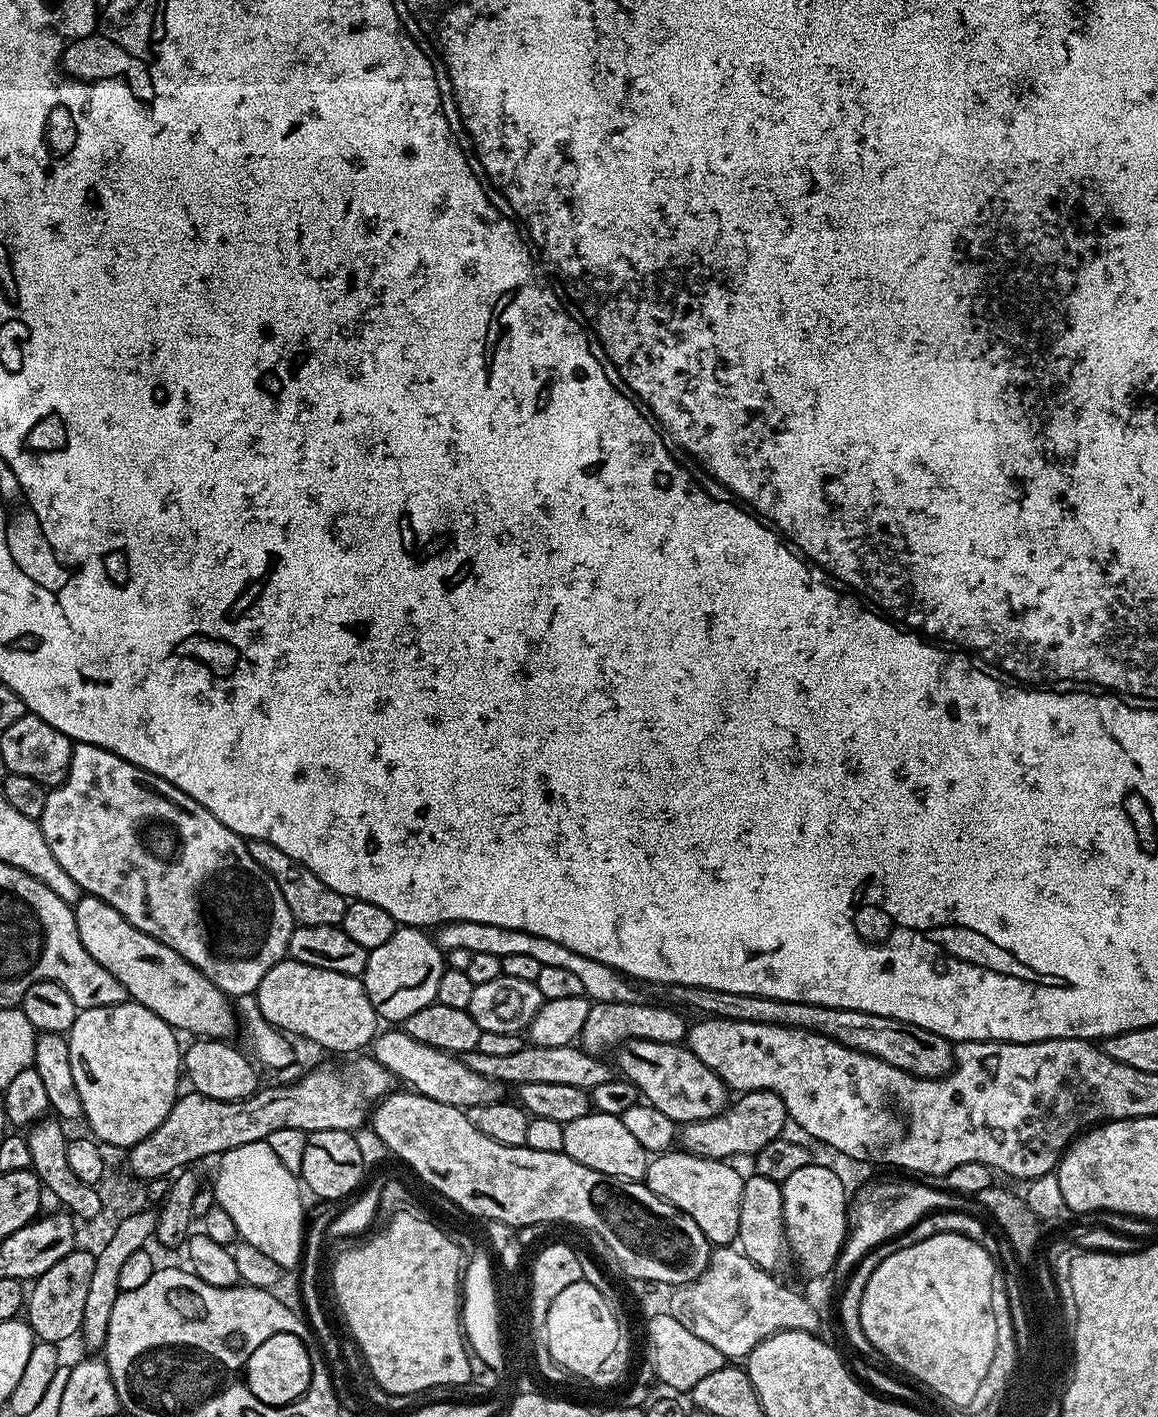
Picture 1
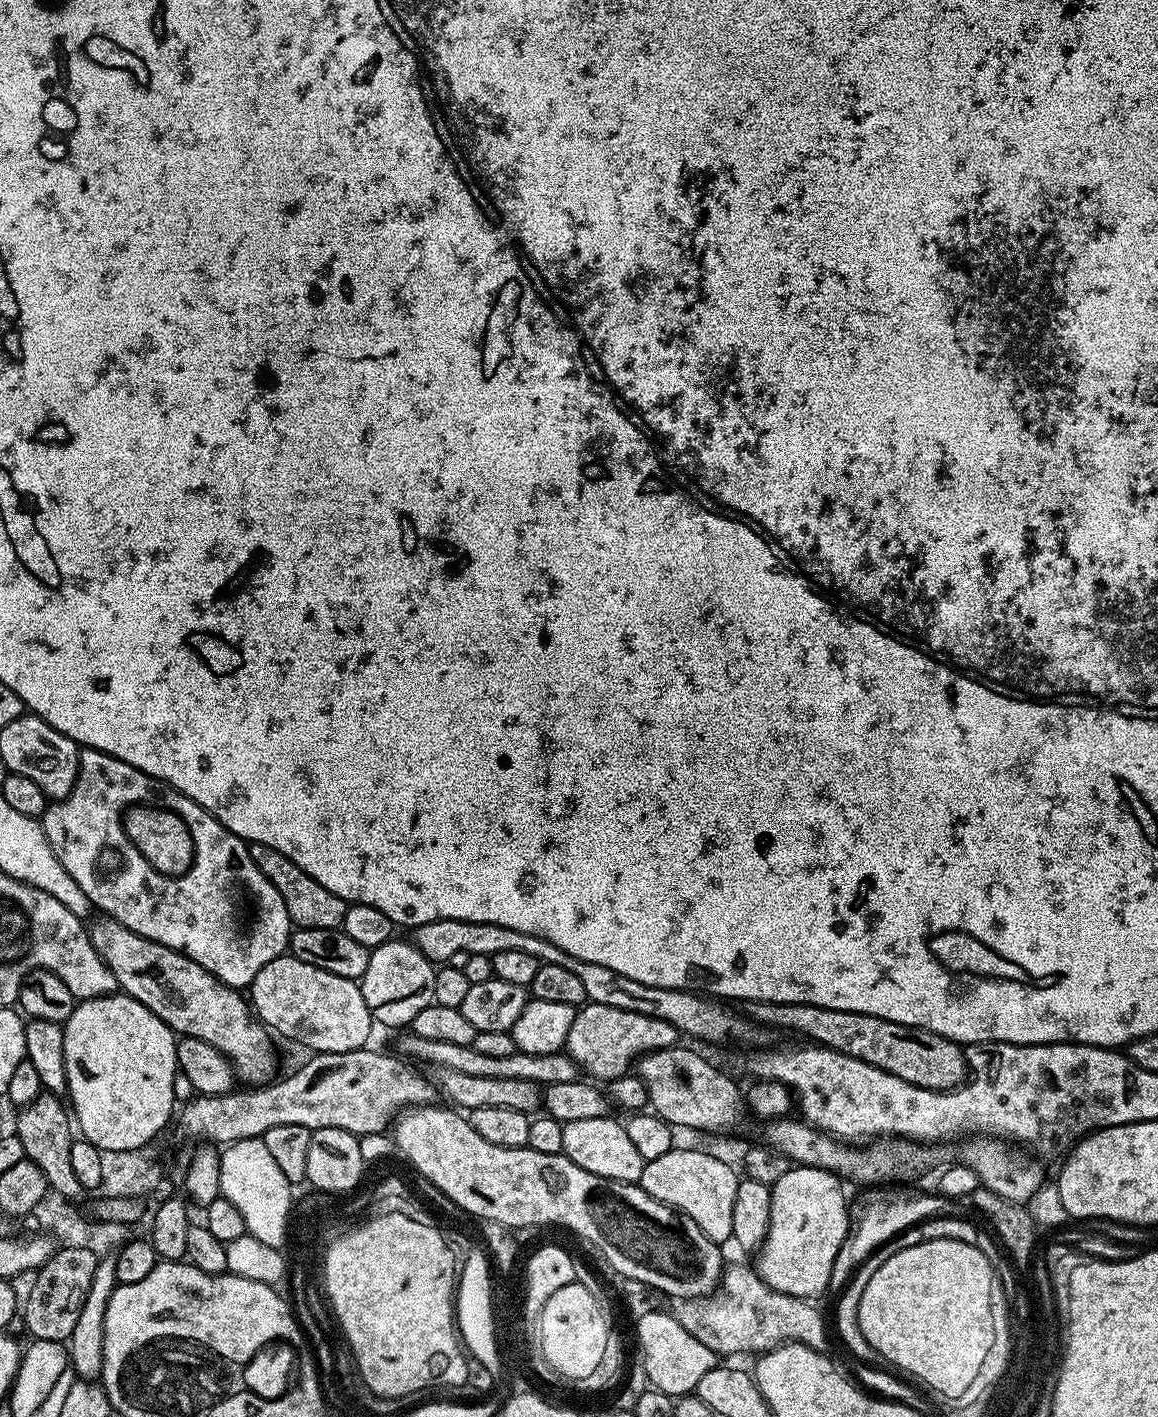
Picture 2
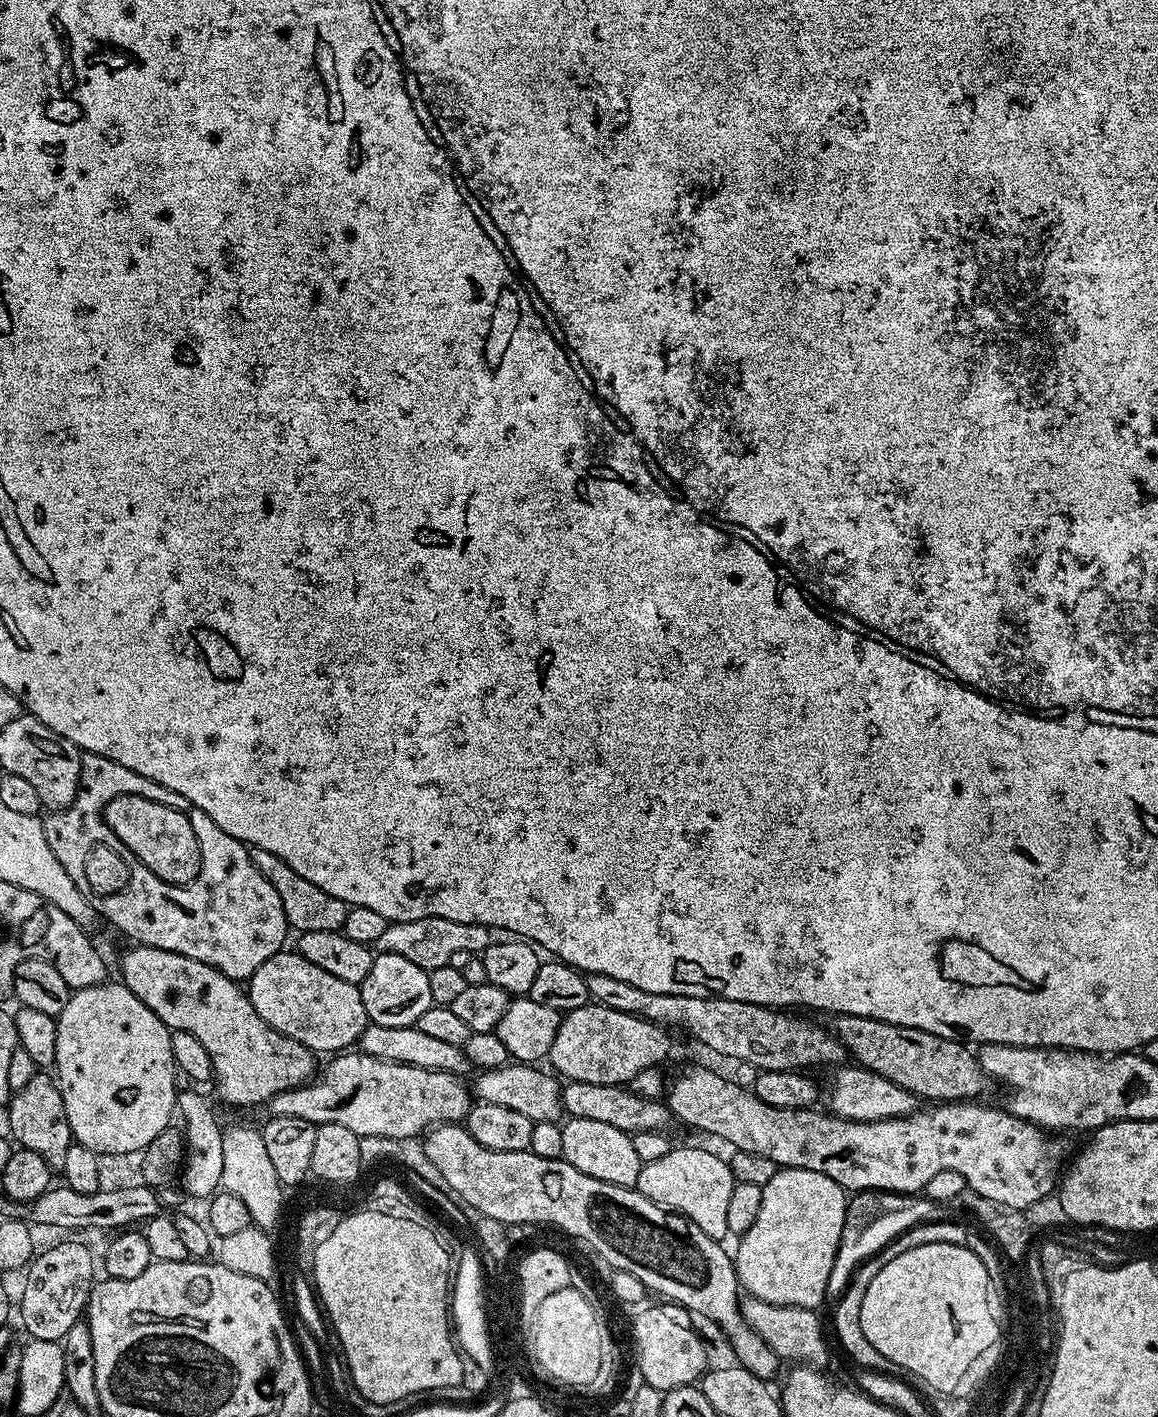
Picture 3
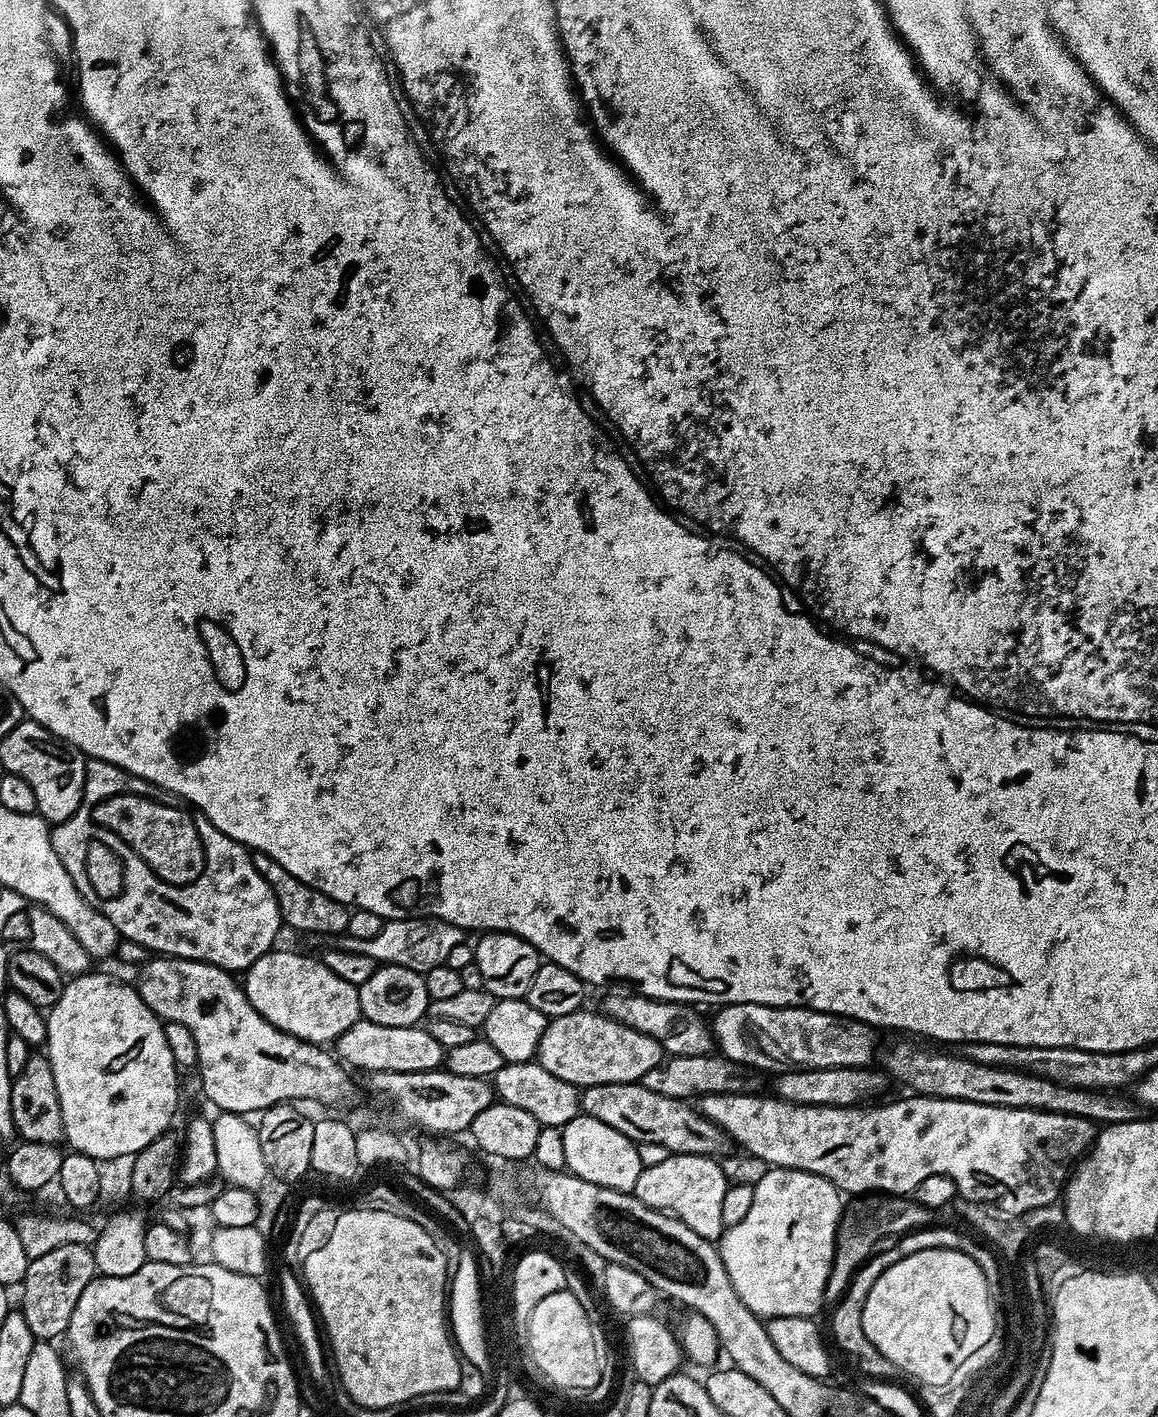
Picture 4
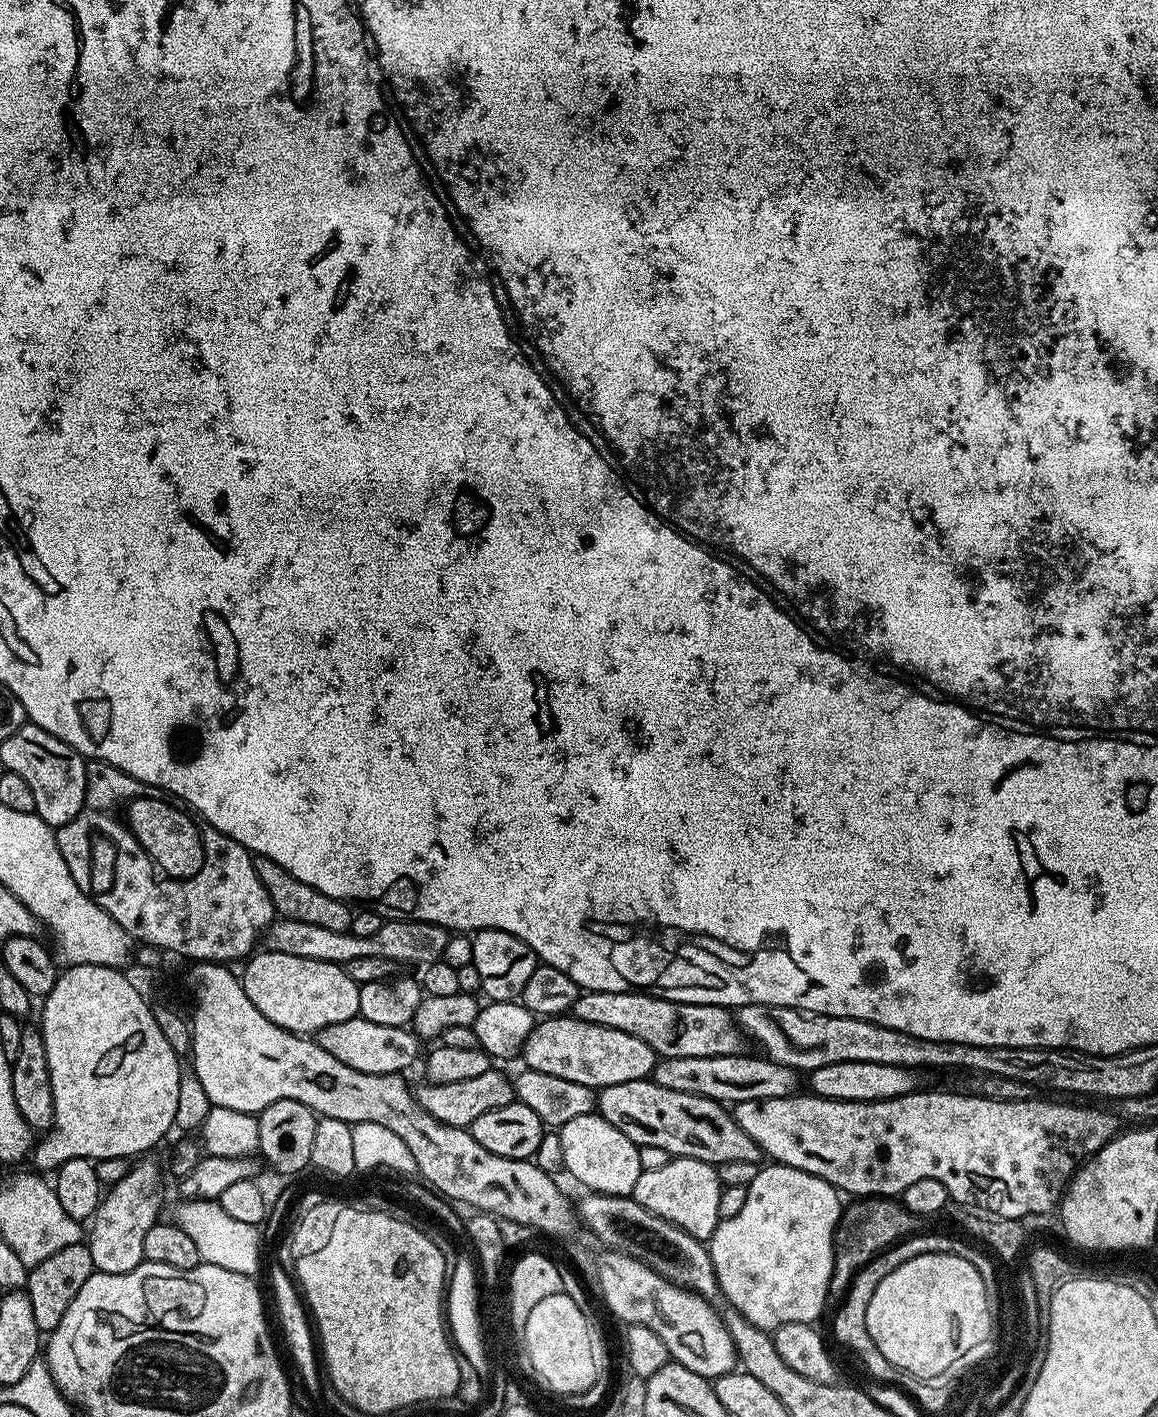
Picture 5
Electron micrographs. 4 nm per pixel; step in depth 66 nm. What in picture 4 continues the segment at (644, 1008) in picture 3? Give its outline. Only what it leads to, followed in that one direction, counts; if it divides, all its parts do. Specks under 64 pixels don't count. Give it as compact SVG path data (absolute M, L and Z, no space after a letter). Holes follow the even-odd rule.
M725 1004L719 1009L716 1017L711 1017L710 1027L712 1038L719 1055L728 1060L733 1060L739 1064L747 1064L749 1068L759 1068L761 1073L779 1074L789 1072L792 1068L798 1070L822 1070L823 1068L867 1068L873 1063L872 1059L876 1056L876 1036L877 1029L870 1024L863 1024L860 1020L853 1020L847 1016L833 1016L831 1012L815 1012L813 1008L775 1008L769 1004Z

